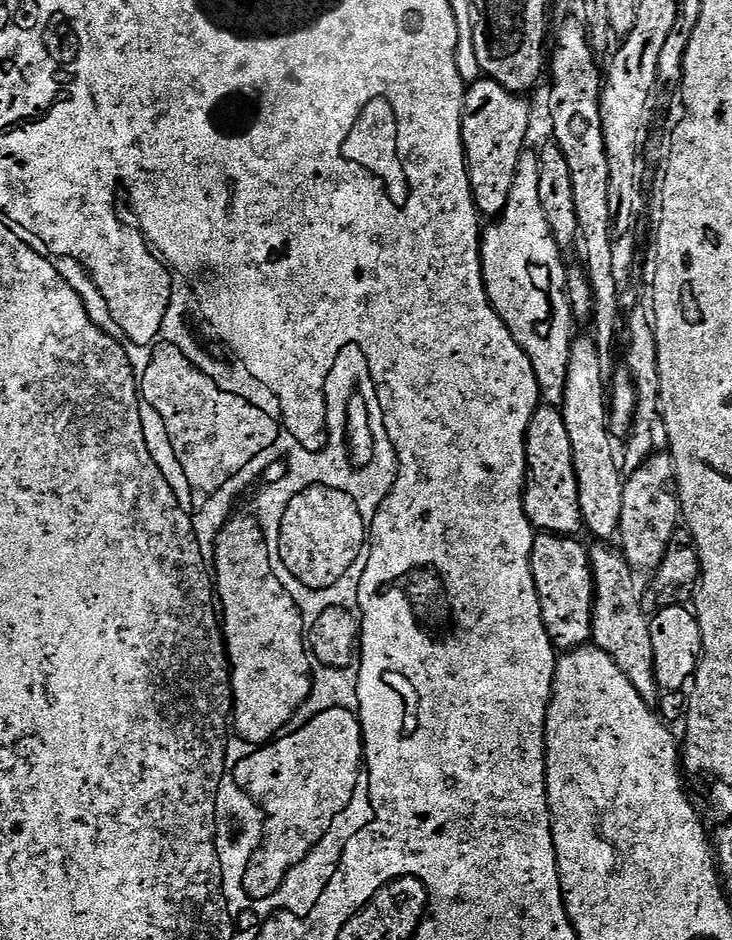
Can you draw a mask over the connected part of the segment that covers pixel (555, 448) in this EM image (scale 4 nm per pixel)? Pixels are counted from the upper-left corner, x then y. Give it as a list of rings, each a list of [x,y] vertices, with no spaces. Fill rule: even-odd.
[[[541,406],[530,418],[526,434],[528,479],[524,486],[524,509],[533,529],[558,536],[572,536],[581,531],[578,478],[574,470],[574,450],[564,413],[556,406]]]

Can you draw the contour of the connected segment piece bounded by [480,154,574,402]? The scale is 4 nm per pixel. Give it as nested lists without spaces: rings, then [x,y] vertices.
[[[521,155],[514,186],[504,211],[483,229],[480,261],[484,285],[494,310],[506,322],[522,350],[530,358],[540,383],[543,399],[560,402],[564,398],[570,350],[574,339],[574,317],[568,301],[568,268],[557,246],[550,222],[542,214],[538,196],[540,161],[535,155]]]

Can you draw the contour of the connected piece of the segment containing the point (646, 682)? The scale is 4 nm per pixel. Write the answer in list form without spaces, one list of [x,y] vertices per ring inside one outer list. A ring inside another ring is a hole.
[[[596,542],[593,545],[590,548],[594,589],[591,643],[610,654],[618,670],[622,670],[622,674],[630,678],[634,690],[638,690],[644,700],[651,701],[658,692],[654,642],[650,642],[650,616],[649,613],[644,613],[644,596],[640,593],[639,582],[636,581],[638,573],[628,565],[623,551],[615,547],[608,548],[612,546],[604,542]]]

